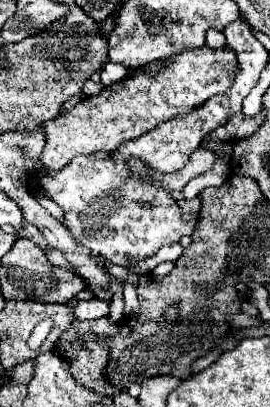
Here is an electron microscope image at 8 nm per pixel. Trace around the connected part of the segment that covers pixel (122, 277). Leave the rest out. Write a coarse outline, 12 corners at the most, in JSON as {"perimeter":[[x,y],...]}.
{"perimeter":[[108,260],[104,261],[108,272],[125,286],[129,270],[115,265]]}

